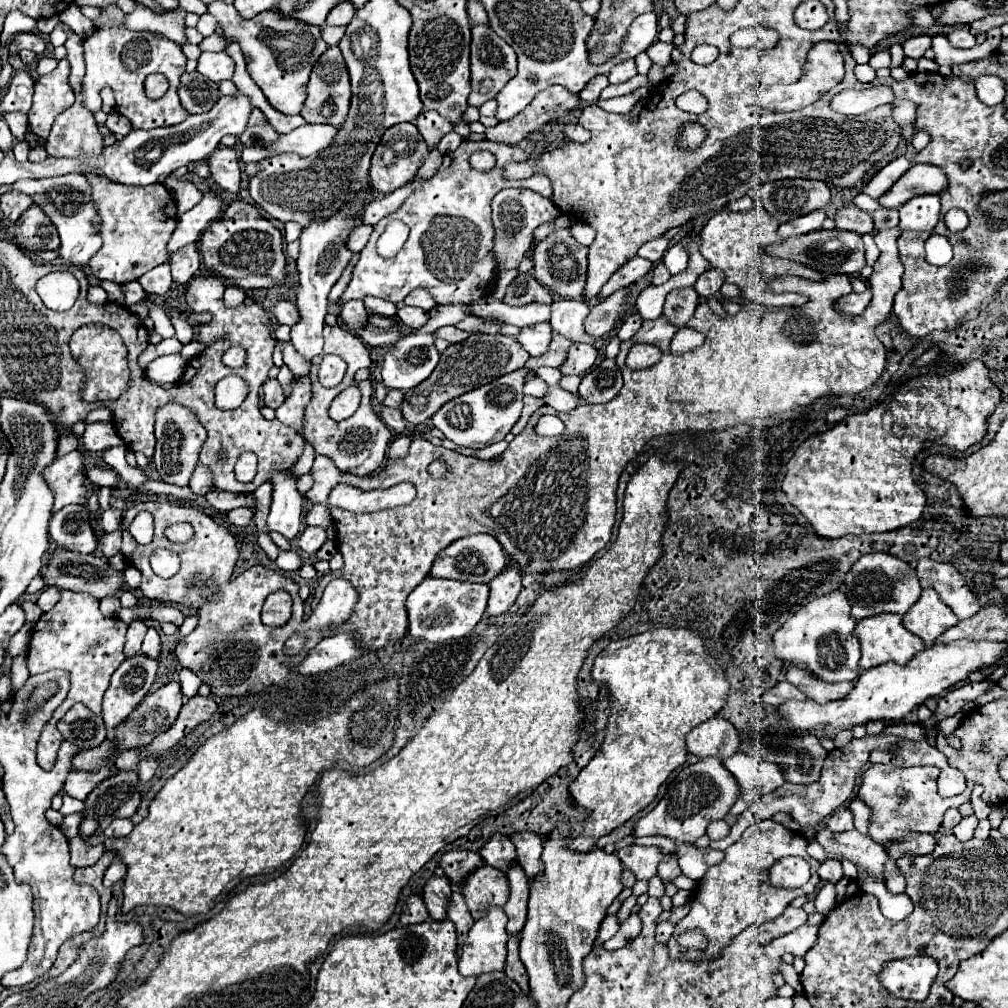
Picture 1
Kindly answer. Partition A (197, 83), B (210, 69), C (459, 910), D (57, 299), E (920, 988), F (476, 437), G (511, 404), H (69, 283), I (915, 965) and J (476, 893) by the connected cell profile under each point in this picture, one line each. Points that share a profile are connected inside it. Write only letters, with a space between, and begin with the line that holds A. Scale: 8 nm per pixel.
A
B
C
D H
E I
F G
J

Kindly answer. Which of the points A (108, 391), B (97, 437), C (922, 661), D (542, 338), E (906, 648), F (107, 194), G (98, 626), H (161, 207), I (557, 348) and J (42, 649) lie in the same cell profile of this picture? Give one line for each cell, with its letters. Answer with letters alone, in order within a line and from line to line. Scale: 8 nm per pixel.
A
B
C
D
E
F H
G J
I

